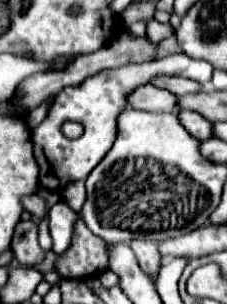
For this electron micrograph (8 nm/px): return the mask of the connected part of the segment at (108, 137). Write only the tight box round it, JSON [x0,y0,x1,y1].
[31,54,211,190]

